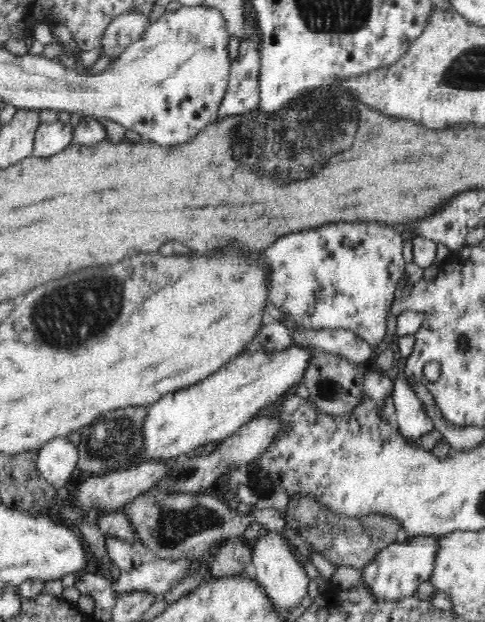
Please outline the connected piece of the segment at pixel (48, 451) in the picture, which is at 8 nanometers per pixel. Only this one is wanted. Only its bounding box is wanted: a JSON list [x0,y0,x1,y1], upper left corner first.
[36,437,79,489]

